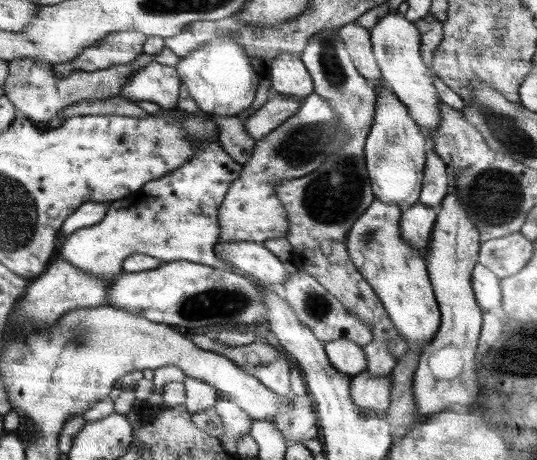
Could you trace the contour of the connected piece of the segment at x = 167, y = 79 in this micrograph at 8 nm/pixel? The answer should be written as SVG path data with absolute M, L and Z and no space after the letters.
M156 61L137 69L119 96L127 100L149 100L165 110L177 109L181 80L175 67L159 64Z

